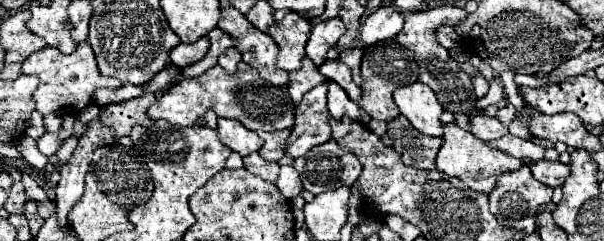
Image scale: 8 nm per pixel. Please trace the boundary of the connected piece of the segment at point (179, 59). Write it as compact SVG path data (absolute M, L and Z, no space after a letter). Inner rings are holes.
M204 37L204 39L198 39L196 43L180 43L176 49L170 51L170 61L176 65L176 67L188 67L188 65L194 65L196 61L200 61L206 51L210 47L210 39Z

